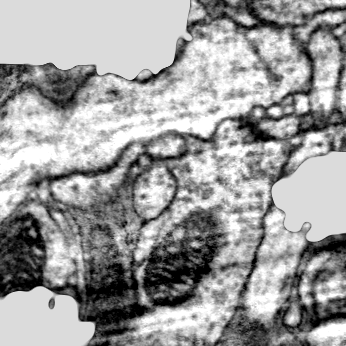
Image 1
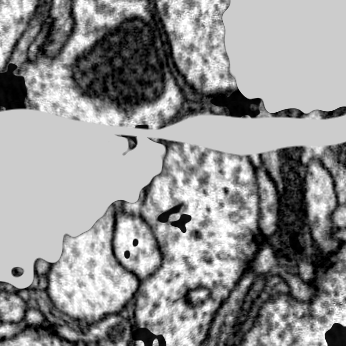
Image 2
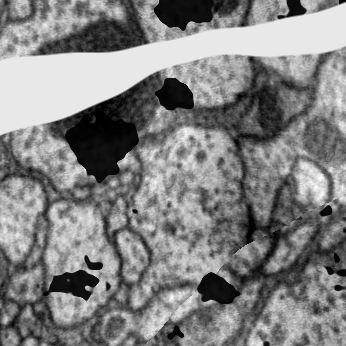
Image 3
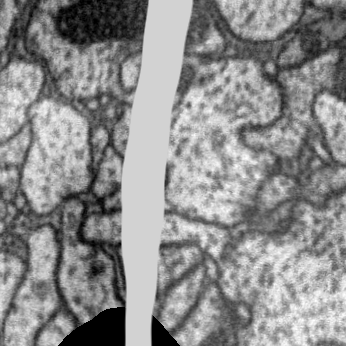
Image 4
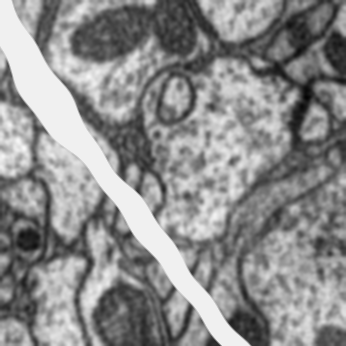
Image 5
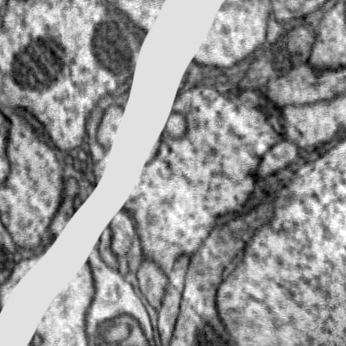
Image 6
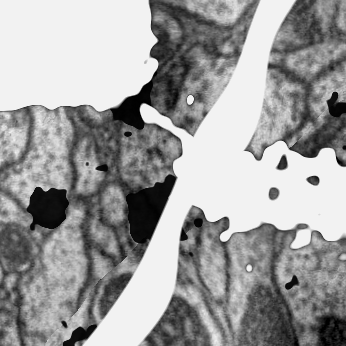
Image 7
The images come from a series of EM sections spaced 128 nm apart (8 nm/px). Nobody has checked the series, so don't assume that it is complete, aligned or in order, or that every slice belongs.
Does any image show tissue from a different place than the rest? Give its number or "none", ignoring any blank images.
1

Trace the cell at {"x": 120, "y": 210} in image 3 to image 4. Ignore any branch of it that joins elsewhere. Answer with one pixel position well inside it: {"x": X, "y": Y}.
{"x": 100, "y": 139}

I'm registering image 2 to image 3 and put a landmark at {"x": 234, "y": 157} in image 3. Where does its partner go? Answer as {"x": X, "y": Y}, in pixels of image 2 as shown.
{"x": 250, "y": 165}

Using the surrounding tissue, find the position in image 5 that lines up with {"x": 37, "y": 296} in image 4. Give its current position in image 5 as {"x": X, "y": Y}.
{"x": 68, "y": 343}

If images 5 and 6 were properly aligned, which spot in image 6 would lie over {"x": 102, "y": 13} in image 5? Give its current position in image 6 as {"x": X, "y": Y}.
{"x": 34, "y": 48}

